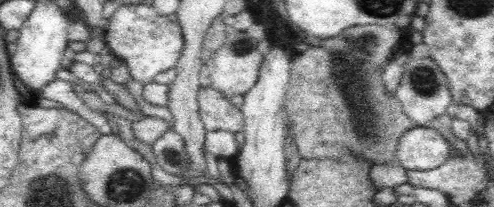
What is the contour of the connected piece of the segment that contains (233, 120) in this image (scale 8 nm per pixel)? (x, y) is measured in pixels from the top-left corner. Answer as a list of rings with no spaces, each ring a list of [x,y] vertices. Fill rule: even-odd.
[[[214,88],[199,91],[200,119],[206,131],[226,130],[234,134],[243,131],[244,116],[228,98]]]

